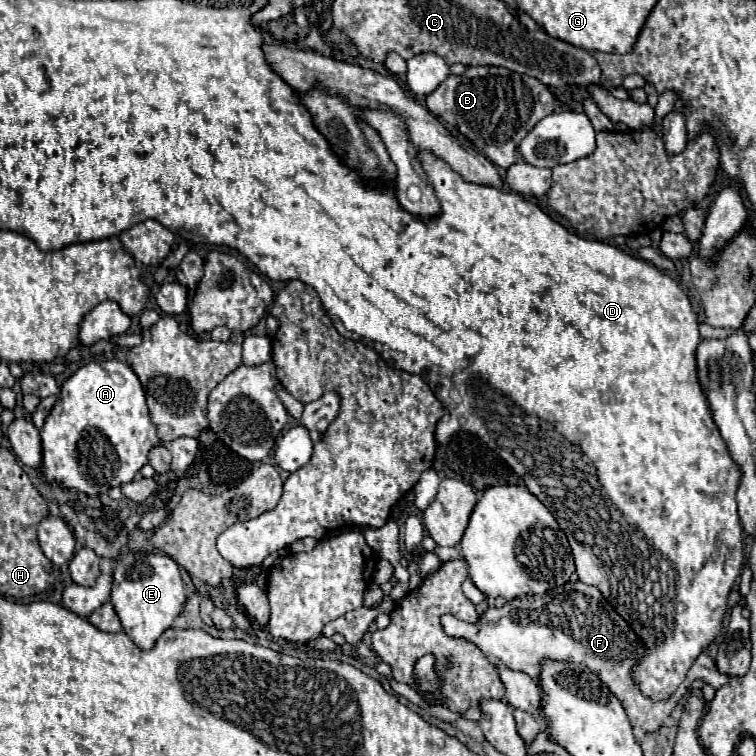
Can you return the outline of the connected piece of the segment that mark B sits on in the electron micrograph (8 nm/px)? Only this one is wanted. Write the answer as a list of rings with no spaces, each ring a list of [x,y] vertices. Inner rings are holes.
[[[474,66],[466,68],[462,76],[448,76],[438,86],[438,90],[426,98],[426,104],[434,116],[440,116],[448,124],[454,124],[458,132],[476,146],[478,152],[482,152],[500,168],[510,168],[514,162],[518,162],[520,142],[542,118],[554,112],[554,96],[542,82],[500,66]],[[528,94],[530,112],[526,112],[526,116],[520,116],[518,106],[526,104],[524,98],[528,98]]]

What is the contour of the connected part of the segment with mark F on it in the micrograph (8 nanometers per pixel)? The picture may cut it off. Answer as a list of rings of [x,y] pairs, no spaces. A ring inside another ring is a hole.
[[[566,582],[554,590],[548,590],[542,596],[520,596],[514,602],[504,604],[502,608],[488,608],[480,614],[478,622],[468,624],[450,614],[442,616],[442,626],[446,634],[456,638],[466,638],[474,642],[490,664],[496,668],[510,668],[526,672],[530,678],[538,678],[542,670],[542,660],[558,660],[558,662],[574,662],[588,666],[622,702],[630,724],[642,728],[644,732],[656,732],[662,722],[676,708],[680,698],[686,694],[688,686],[696,678],[704,678],[716,690],[724,686],[730,678],[726,674],[718,674],[714,660],[704,650],[692,668],[688,670],[684,682],[676,688],[676,692],[666,700],[652,700],[640,692],[632,678],[632,670],[644,658],[644,644],[638,634],[628,626],[628,622],[612,608],[612,604],[602,596],[596,586],[588,586],[578,582]],[[628,628],[630,628],[630,652],[628,652]]]

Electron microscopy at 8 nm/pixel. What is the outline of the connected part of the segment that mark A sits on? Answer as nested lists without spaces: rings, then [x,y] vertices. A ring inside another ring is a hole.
[[[108,360],[108,362],[90,362],[74,372],[62,386],[60,398],[54,404],[50,416],[42,428],[42,468],[40,472],[52,484],[62,484],[66,488],[74,488],[88,496],[96,496],[112,486],[120,486],[130,482],[136,472],[148,462],[148,452],[154,444],[160,444],[158,432],[148,414],[146,396],[142,384],[134,370],[126,362]]]

